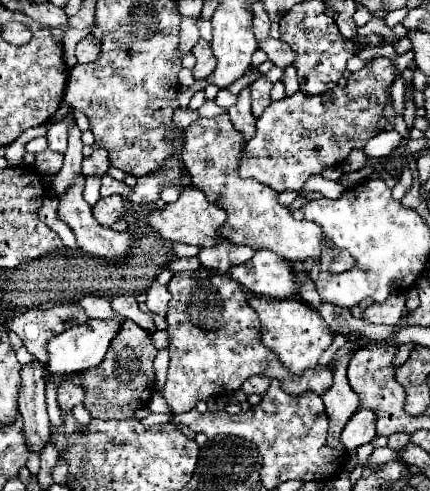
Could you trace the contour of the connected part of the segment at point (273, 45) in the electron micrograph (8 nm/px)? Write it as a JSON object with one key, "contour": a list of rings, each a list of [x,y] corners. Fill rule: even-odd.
{"contour":[[[273,37],[263,39],[261,41],[261,49],[265,49],[269,61],[275,63],[277,67],[287,67],[289,63],[293,63],[295,53],[287,45],[283,45],[279,39],[273,39]]]}

